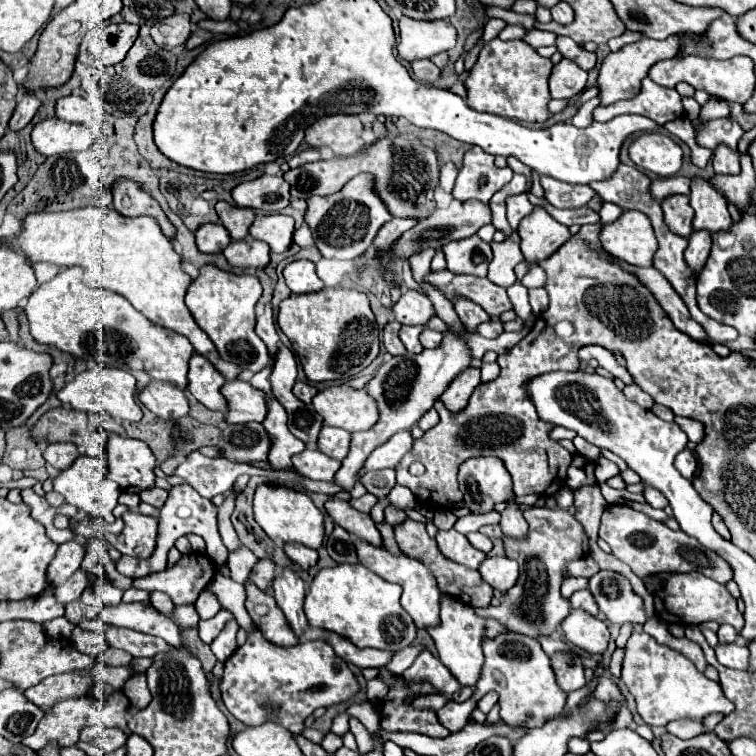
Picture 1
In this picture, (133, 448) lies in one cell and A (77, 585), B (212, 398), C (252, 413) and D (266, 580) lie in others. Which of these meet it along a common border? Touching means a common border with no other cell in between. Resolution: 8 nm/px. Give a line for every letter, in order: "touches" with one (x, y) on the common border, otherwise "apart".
A: apart
B: apart
C: apart
D: apart

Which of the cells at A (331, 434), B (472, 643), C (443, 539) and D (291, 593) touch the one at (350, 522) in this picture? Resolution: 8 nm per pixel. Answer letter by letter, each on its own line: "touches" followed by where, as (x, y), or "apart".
A: apart
B: apart
C: apart
D: apart

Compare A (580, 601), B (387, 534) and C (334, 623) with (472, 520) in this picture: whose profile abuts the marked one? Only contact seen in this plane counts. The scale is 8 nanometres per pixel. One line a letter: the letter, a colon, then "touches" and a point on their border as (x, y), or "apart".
A: apart
B: apart
C: apart

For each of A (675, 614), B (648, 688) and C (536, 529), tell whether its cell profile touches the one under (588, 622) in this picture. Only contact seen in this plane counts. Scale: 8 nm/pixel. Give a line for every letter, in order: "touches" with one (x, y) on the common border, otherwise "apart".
A: apart
B: apart
C: touches (563, 620)

